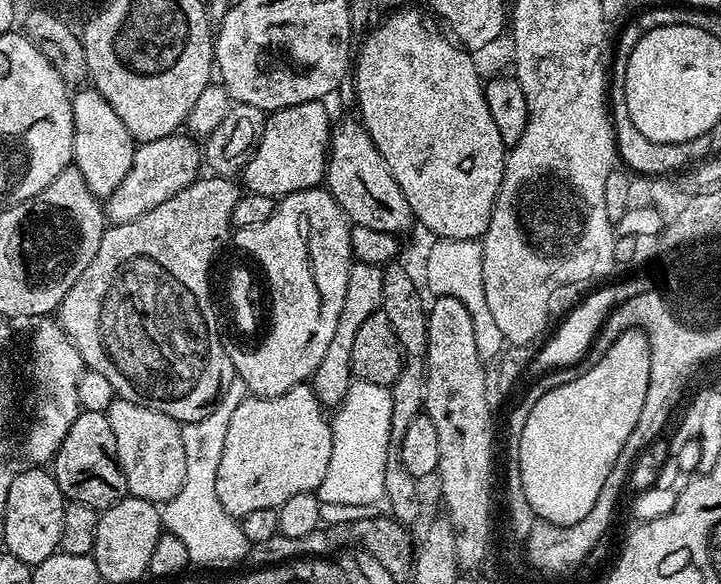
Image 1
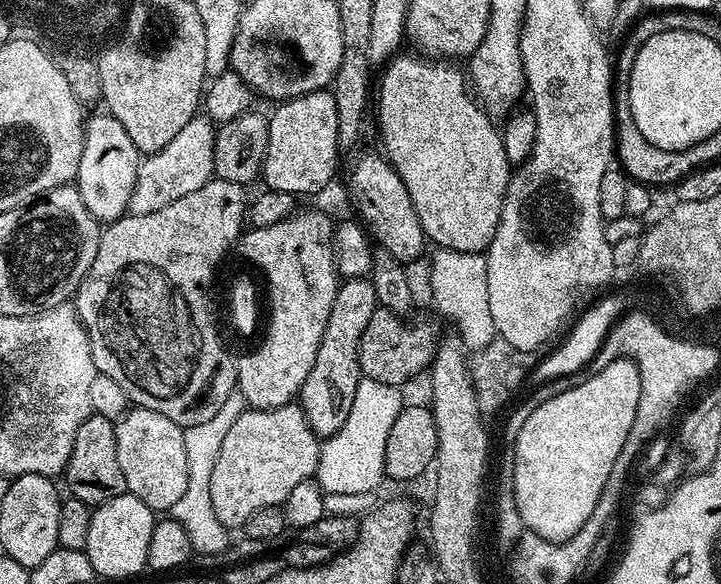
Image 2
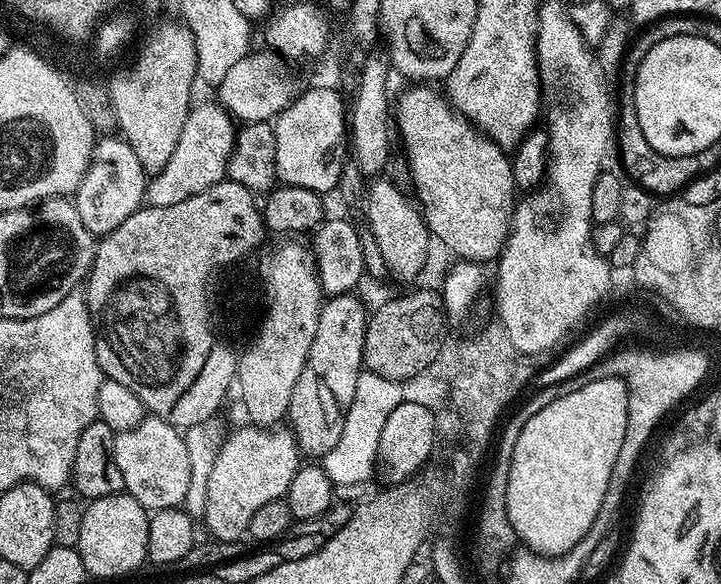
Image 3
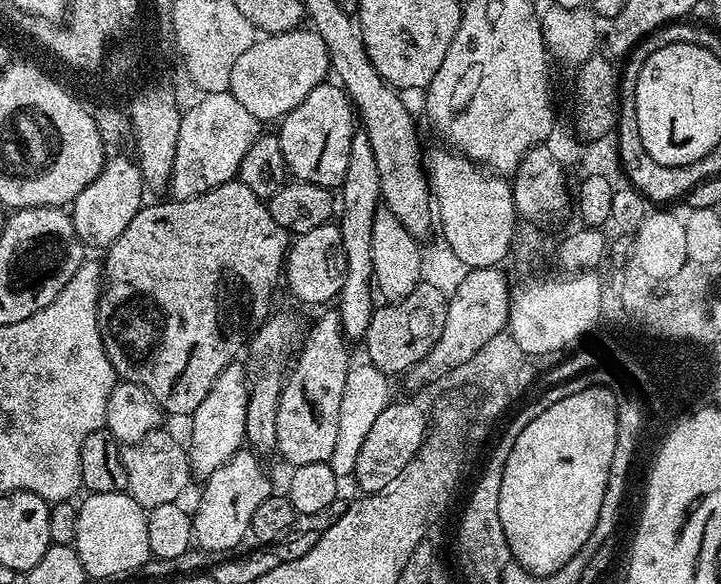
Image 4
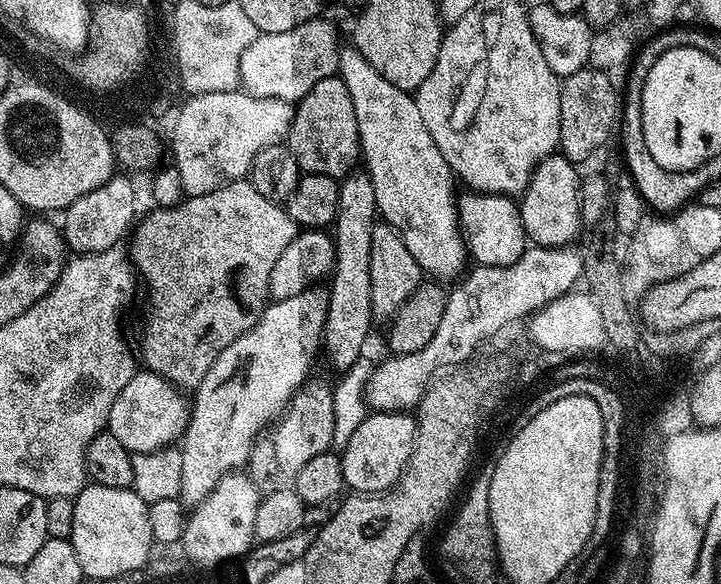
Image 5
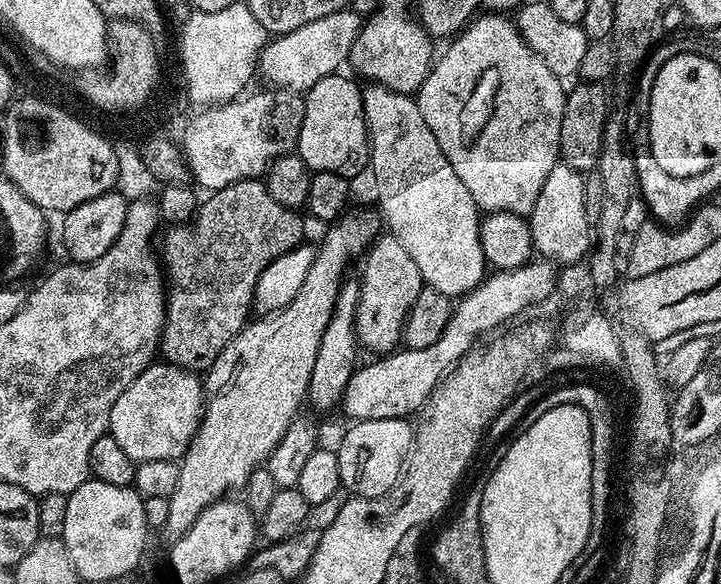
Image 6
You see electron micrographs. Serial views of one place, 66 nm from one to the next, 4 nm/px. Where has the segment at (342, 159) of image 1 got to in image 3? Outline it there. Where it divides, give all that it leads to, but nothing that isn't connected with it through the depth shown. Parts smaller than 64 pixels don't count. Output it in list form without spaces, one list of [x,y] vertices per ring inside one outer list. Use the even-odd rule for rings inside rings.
[[[376,178],[367,185],[366,191],[363,193],[362,212],[365,212],[366,223],[370,226],[370,230],[374,234],[374,238],[378,242],[378,247],[382,249],[382,262],[386,262],[388,267],[388,276],[394,278],[397,276],[400,280],[412,280],[424,268],[424,263],[428,260],[428,240],[430,241],[430,233],[421,209],[415,203],[410,204],[404,192],[392,180],[384,180],[385,178]]]

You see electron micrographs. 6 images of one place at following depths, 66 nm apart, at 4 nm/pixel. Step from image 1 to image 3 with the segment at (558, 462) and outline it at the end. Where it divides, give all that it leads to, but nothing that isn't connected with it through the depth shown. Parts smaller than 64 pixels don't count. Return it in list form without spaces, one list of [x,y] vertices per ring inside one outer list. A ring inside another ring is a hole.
[[[604,376],[600,381],[594,381],[582,390],[574,390],[564,397],[558,398],[556,402],[551,402],[548,406],[539,410],[522,427],[522,432],[518,435],[518,442],[514,445],[513,457],[510,458],[510,478],[506,484],[506,514],[510,518],[510,526],[514,526],[517,541],[523,547],[544,556],[564,555],[582,541],[584,535],[590,530],[594,523],[594,518],[598,515],[598,510],[606,498],[606,490],[610,486],[610,474],[614,470],[614,462],[618,462],[618,450],[622,450],[622,442],[626,438],[626,418],[628,417],[628,387],[618,376]]]

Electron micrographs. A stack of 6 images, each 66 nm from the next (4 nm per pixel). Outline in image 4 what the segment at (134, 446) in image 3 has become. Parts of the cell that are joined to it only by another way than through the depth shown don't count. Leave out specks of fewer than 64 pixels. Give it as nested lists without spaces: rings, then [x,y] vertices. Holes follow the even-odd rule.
[[[163,430],[150,432],[138,442],[123,445],[120,457],[122,466],[126,466],[127,493],[145,510],[177,503],[181,499],[180,495],[187,490],[188,483],[194,480],[187,447],[183,443],[179,444],[170,433]]]

